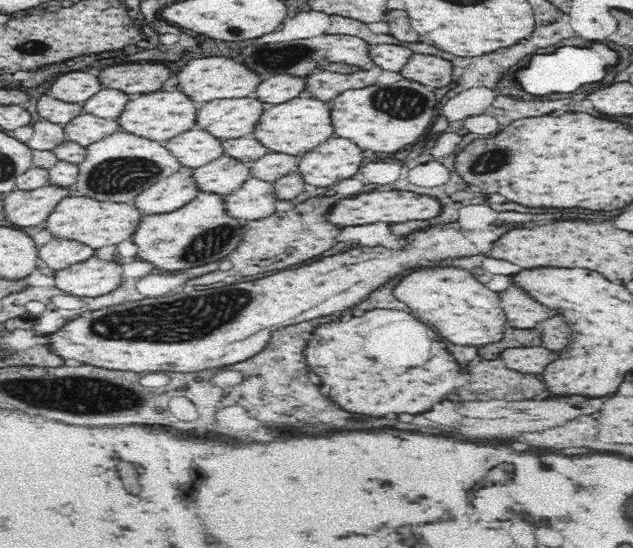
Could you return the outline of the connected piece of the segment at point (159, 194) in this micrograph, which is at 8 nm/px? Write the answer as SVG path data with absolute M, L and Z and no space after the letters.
M182 165L169 177L143 190L133 202L140 207L144 216L153 215L157 212L175 211L193 201L201 192L196 168Z

